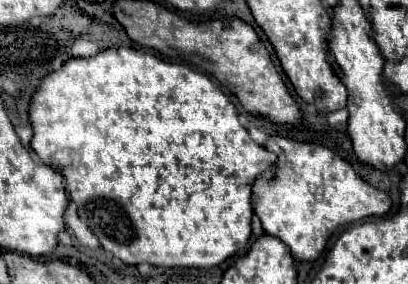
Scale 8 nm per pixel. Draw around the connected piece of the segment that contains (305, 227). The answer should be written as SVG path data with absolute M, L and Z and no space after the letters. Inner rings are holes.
M268 137L264 147L278 155L278 169L274 175L262 175L262 179L254 183L252 207L262 223L264 233L284 241L296 261L316 261L324 251L332 231L336 231L340 225L356 223L364 217L382 217L390 211L390 197L384 191L374 189L366 181L362 181L362 177L352 169L352 165L330 149L322 145L290 141L284 137Z

